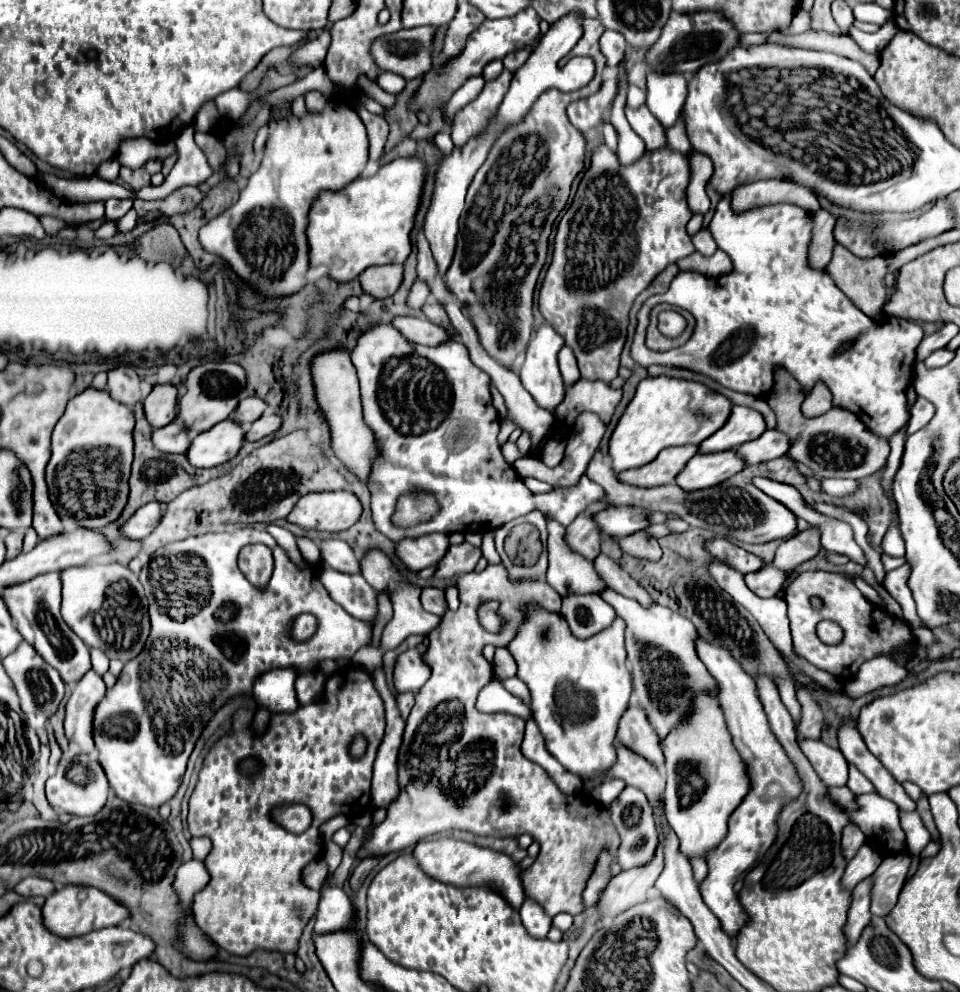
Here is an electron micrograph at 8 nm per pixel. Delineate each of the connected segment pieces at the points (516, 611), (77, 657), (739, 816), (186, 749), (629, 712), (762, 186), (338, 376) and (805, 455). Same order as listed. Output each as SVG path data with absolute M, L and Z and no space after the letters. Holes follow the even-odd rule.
M488 565L480 573L472 571L462 575L458 579L458 591L460 591L458 611L446 611L438 627L432 629L432 633L428 635L430 645L428 651L424 653L424 659L432 667L432 677L418 691L416 705L406 721L404 743L398 759L400 789L402 789L400 797L388 807L388 817L378 825L372 823L372 813L354 819L356 825L368 831L366 841L358 851L358 861L366 857L384 857L392 851L408 849L426 835L434 835L446 829L464 829L476 835L490 835L490 837L514 837L528 833L534 837L534 841L540 843L540 855L532 867L522 870L521 879L526 895L540 901L540 905L544 905L550 917L558 913L578 915L584 911L582 891L594 871L600 853L608 851L614 857L620 847L620 837L610 821L610 813L602 805L596 805L596 801L586 793L582 795L562 793L538 763L522 755L520 743L524 739L524 727L526 727L524 719L510 713L486 715L476 709L476 697L480 689L490 681L494 681L494 673L490 669L490 663L484 659L482 649L490 643L494 647L508 645L512 633L516 633L516 623L512 625L512 615L516 615L516 621L522 621L520 607L526 603L536 601L538 605L544 605L547 611L558 613L560 595L546 581L536 579L536 589L524 583L514 583L504 565ZM492 599L501 602L498 615L504 617L504 625L498 633L486 631L478 621L478 607Z
M44 573L24 583L10 585L2 591L2 599L20 635L28 643L32 643L42 659L60 673L62 681L66 685L74 685L76 681L80 681L80 677L84 677L84 673L90 669L90 651L84 641L80 641L80 637L76 637L76 633L72 633L72 629L64 625L60 617L60 575Z
M702 637L694 643L698 659L706 665L708 673L718 683L718 699L726 715L728 729L732 733L732 739L736 741L736 747L740 749L742 757L748 761L748 773L752 777L752 793L748 793L748 799L744 799L738 809L728 819L728 833L722 839L718 847L708 851L708 875L700 883L700 895L708 909L718 917L724 933L734 941L738 931L750 921L748 913L740 905L738 895L734 893L734 883L738 879L744 879L744 875L756 867L760 859L764 859L766 851L772 847L776 833L778 833L778 817L784 805L794 801L802 793L802 779L796 773L794 763L786 755L784 747L778 743L774 733L770 731L766 713L760 705L760 699L756 695L756 683L754 679L744 673L740 663L732 657L732 653L720 645L708 643ZM718 879L724 879L724 885L718 885Z
M240 529L236 533L206 533L206 535L198 535L198 537L190 537L190 539L184 539L180 543L170 543L170 545L164 545L160 547L152 559L142 567L140 571L140 583L144 585L144 591L146 591L146 599L148 599L148 605L150 605L150 635L148 635L148 643L144 645L142 653L138 657L134 657L132 661L128 661L122 669L122 673L118 675L118 681L112 689L106 691L104 699L96 705L94 709L94 719L92 719L92 735L94 735L94 743L98 747L98 753L100 753L100 765L104 767L104 773L108 777L108 783L110 783L110 789L124 801L128 803L136 803L136 805L144 805L144 807L160 807L162 803L166 803L168 799L172 799L172 795L176 793L176 789L180 787L182 783L182 775L186 771L186 761L194 749L194 743L196 739L200 737L202 733L202 727L206 725L206 721L210 721L210 717L234 695L238 693L252 693L252 683L254 679L260 675L260 673L266 673L270 669L276 669L276 667L296 667L300 673L304 671L312 671L316 669L316 665L322 661L322 659L344 659L344 661L352 661L354 653L368 645L368 629L364 629L364 625L360 625L360 621L356 621L352 615L348 615L330 595L328 591L324 589L324 585L320 583L318 579L318 573L316 573L316 567L314 571L312 569L304 569L304 567L298 567L296 563L292 563L292 559L288 557L288 553L274 541L274 537L270 533L266 533L264 529ZM250 543L262 543L266 547L272 549L274 553L274 573L268 581L268 585L264 589L260 587L254 587L250 585L248 579L242 575L242 571L238 569L238 553L244 545L250 545ZM200 575L208 575L208 587L210 587L210 595L208 595L208 601L204 601L202 609L200 609ZM186 609L200 609L200 613L188 617L186 615ZM300 613L312 613L316 619L318 619L318 631L312 639L308 641L294 641L292 639L292 623L294 619L300 615Z
M636 703L628 705L624 715L620 717L616 739L624 741L624 745L630 745L630 749L636 749L636 753L648 757L648 761L652 763L656 765L664 763L658 735L646 717L646 711L640 705Z
M762 179L740 185L732 191L732 209L736 213L774 203L794 203L802 209L808 209L810 213L816 213L820 209L816 193L790 179Z
M344 349L328 351L318 355L312 361L312 377L314 377L314 387L316 387L316 397L318 403L330 423L332 429L332 447L336 457L362 481L366 483L370 467L372 467L372 457L376 457L376 443L374 437L368 429L368 425L362 419L362 403L360 403L360 387L358 387L358 377L356 369L352 367L350 355Z
M782 367L774 369L774 387L766 395L766 399L746 395L746 393L742 395L738 391L730 391L722 385L710 385L710 389L718 391L722 395L728 395L728 399L734 401L734 405L746 405L746 407L760 411L770 429L776 427L776 417L778 417L776 429L780 429L782 433L788 433L788 437L792 441L790 457L794 461L810 467L820 477L860 479L860 477L866 477L866 475L878 471L888 459L888 453L890 453L888 441L878 439L874 433L864 429L862 421L854 413L846 413L844 409L832 409L832 397L828 393L826 385L818 383L806 397L802 385ZM804 397L806 397L806 401L804 401ZM800 405L802 405L802 413L800 413ZM806 417L812 417L812 419L806 419Z

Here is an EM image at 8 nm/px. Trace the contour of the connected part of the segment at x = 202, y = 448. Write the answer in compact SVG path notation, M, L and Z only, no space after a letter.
M226 419L194 437L186 457L196 467L222 465L236 457L244 443L244 435L246 431L242 429L240 423L236 423L234 419Z

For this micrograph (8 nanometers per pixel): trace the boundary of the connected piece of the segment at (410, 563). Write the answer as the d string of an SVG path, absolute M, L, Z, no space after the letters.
M424 535L420 539L404 539L396 545L396 553L400 561L410 571L426 569L434 563L438 563L448 549L448 537L446 535Z

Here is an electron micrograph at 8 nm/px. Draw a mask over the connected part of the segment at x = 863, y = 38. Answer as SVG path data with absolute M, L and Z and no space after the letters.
M888 21L888 25L880 27L876 33L864 33L858 31L856 27L850 27L850 37L868 53L876 53L880 55L884 51L884 47L890 43L890 39L896 35L896 25L894 21Z

